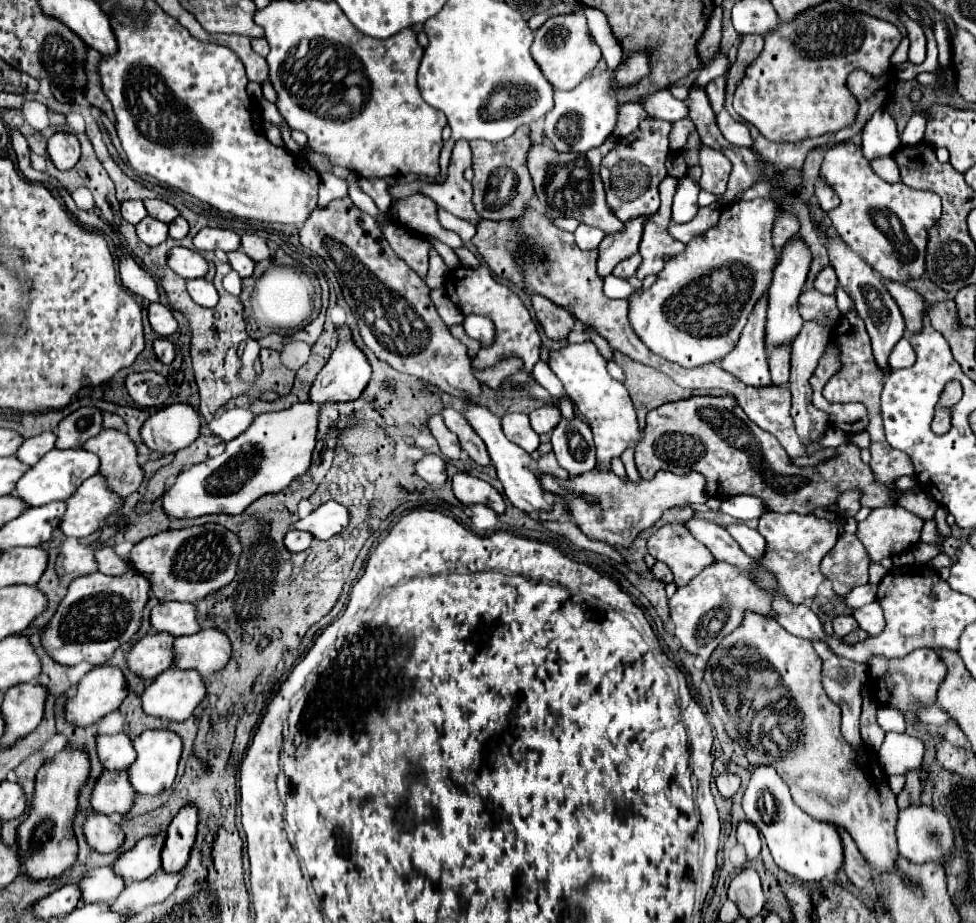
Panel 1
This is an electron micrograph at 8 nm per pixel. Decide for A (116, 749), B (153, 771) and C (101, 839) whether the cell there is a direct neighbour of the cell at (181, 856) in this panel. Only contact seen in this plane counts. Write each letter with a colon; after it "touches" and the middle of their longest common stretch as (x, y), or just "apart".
A: apart
B: apart
C: apart

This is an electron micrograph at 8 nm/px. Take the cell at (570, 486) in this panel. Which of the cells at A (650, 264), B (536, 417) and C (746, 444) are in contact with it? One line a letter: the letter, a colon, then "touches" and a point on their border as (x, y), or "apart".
A: apart
B: apart
C: touches (681, 473)

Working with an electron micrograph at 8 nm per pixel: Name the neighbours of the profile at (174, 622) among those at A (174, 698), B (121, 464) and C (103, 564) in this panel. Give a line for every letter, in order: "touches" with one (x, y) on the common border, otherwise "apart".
A: apart
B: apart
C: apart

